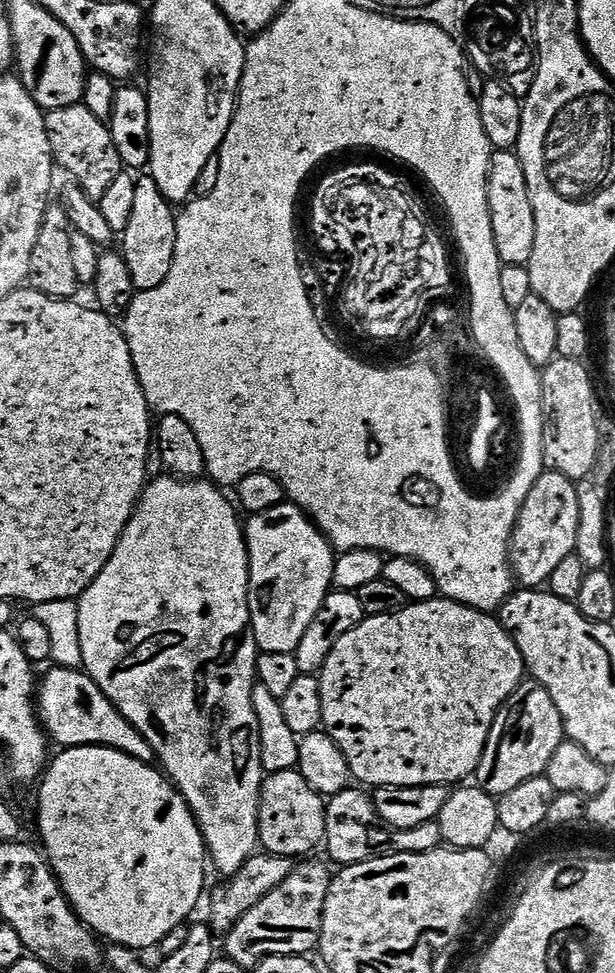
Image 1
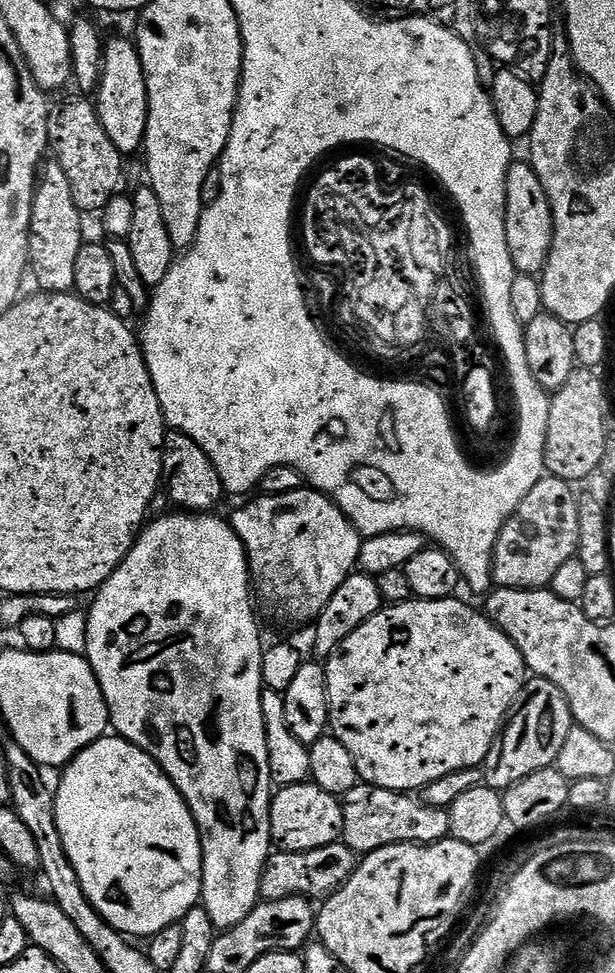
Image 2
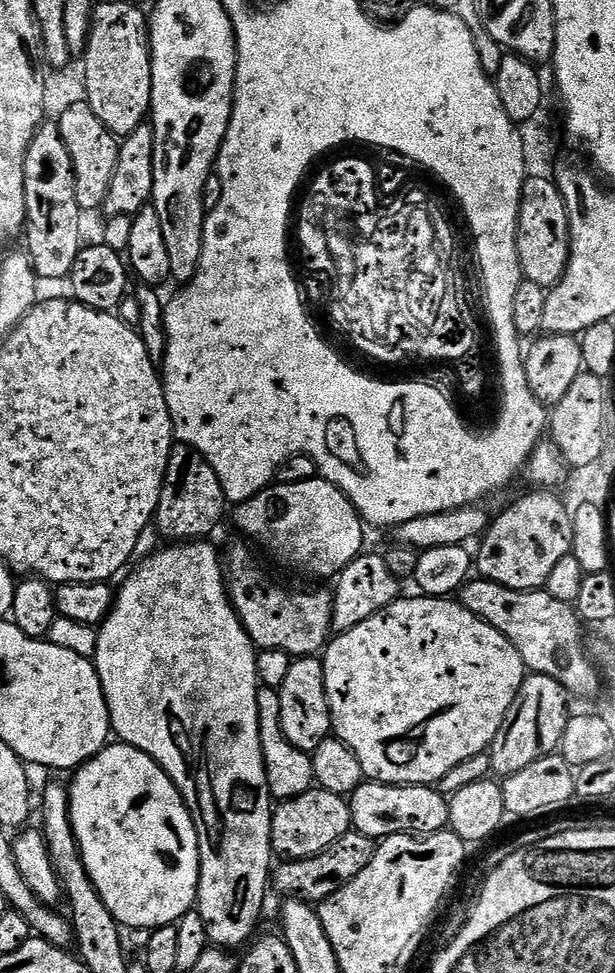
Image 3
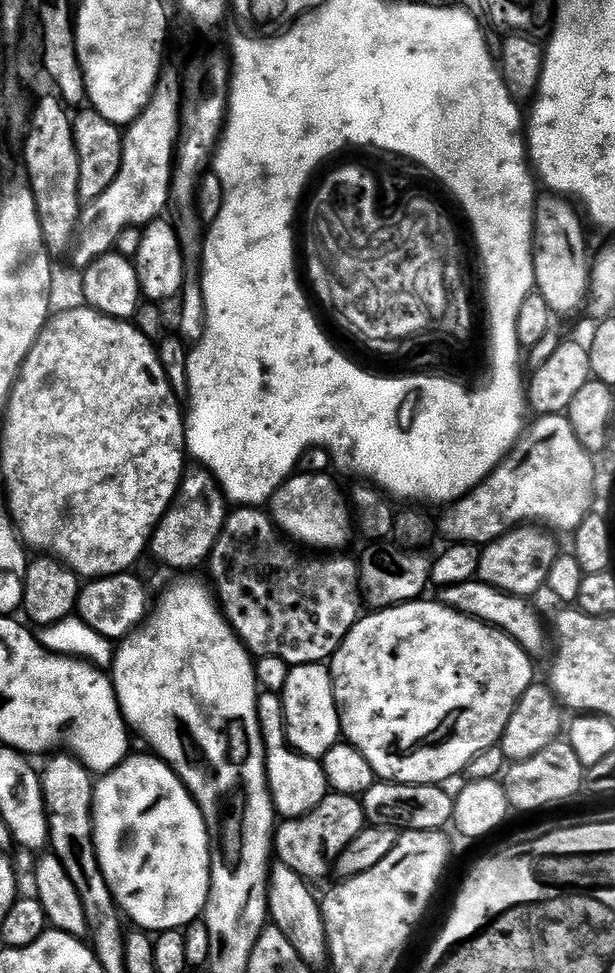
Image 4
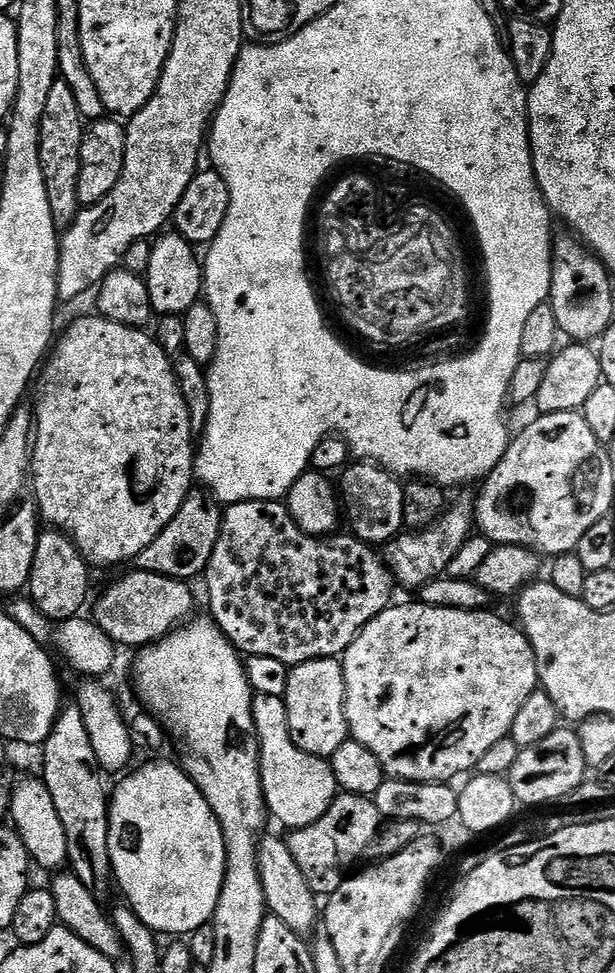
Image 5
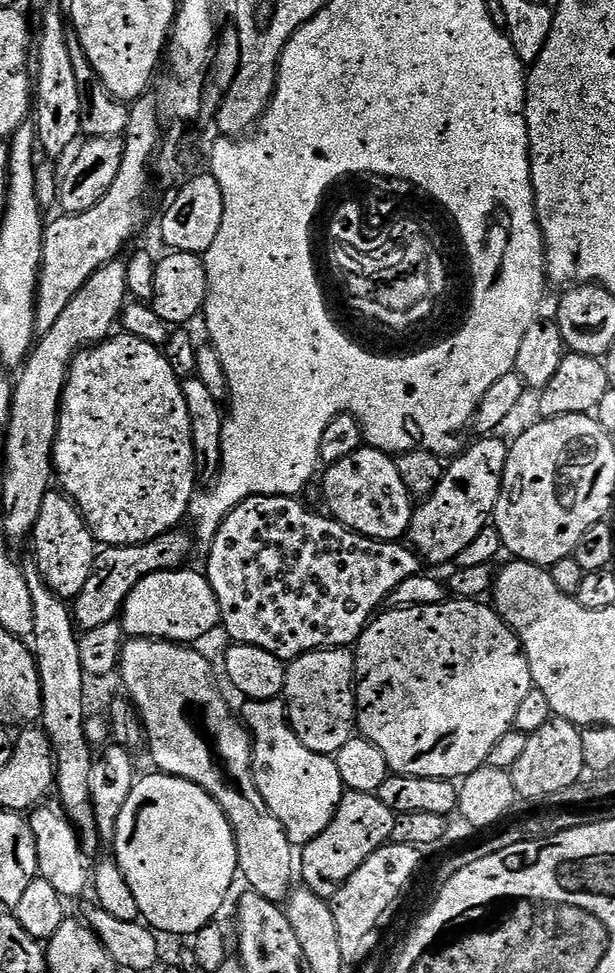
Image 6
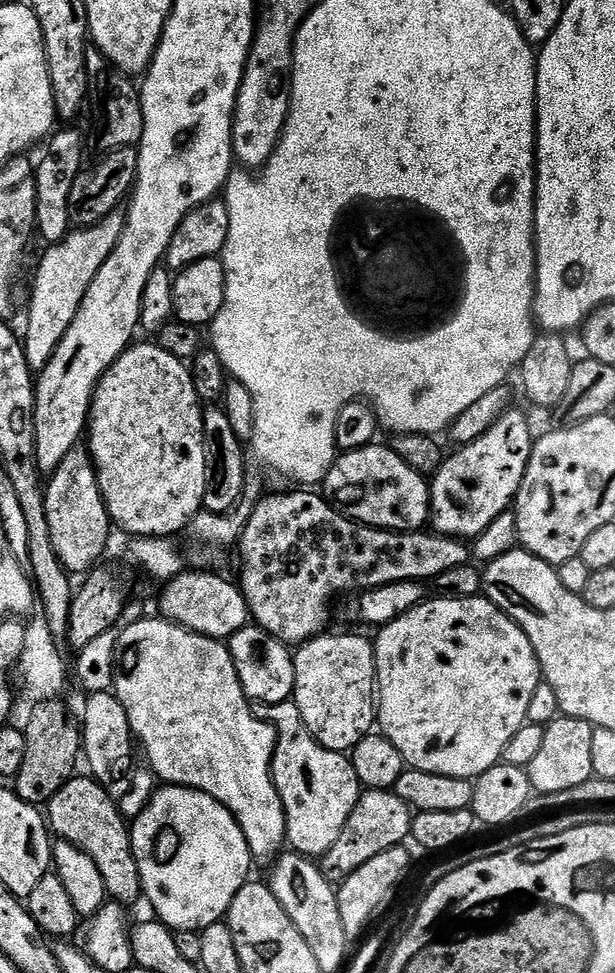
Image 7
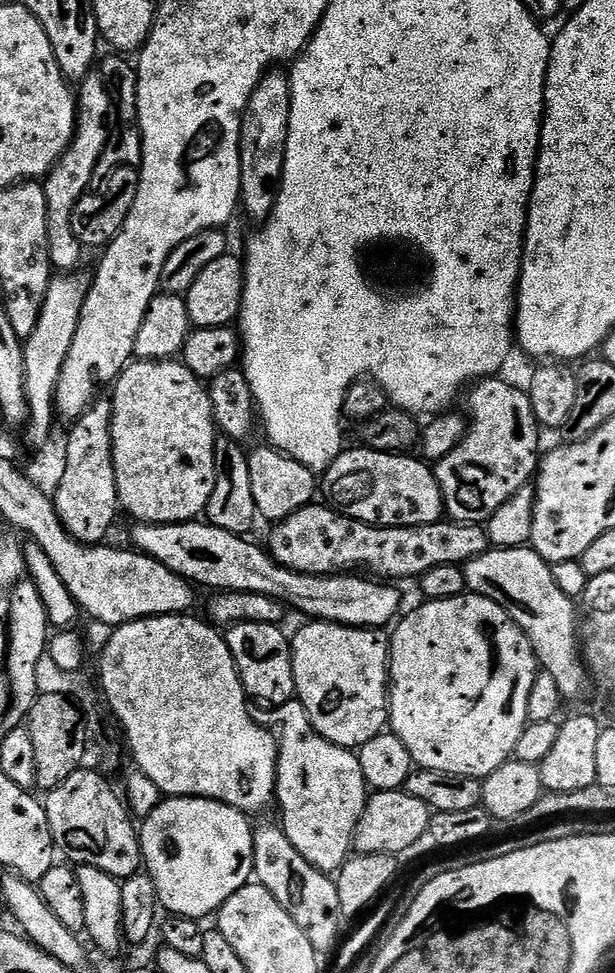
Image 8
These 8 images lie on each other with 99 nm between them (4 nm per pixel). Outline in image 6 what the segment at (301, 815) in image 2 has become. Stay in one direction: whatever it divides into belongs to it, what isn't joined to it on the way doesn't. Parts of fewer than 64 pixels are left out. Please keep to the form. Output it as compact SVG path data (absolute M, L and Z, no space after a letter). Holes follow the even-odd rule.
M345 791L330 826L326 826L318 838L303 845L301 852L304 853L299 853L298 872L301 877L304 875L303 887L309 888L315 896L331 901L332 895L352 877L354 870L358 870L370 854L392 840L397 819L397 813L392 812L373 793Z

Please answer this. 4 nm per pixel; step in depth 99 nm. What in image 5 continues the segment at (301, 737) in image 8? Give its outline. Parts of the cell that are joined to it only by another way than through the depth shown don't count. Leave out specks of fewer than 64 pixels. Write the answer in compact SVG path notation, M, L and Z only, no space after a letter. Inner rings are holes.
M256 696L252 701L252 718L256 739L260 741L260 785L271 819L273 816L281 820L288 830L318 822L338 795L331 763L306 754L292 741L288 733L288 711L281 697Z

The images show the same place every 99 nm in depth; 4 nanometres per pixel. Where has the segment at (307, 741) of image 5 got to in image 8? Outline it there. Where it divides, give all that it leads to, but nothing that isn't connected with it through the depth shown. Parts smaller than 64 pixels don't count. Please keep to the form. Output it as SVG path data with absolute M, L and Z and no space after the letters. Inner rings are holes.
M308 622L304 629L295 637L291 637L292 665L294 666L294 682L296 683L296 696L300 705L306 710L314 730L322 734L330 742L343 748L359 750L370 738L381 735L390 724L390 640L383 631L374 628L347 628L345 624L326 624L323 622Z

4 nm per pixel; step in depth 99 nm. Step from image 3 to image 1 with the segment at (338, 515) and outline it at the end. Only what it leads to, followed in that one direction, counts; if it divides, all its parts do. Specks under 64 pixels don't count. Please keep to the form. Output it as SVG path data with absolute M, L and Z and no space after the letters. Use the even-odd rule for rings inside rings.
M285 502L262 514L251 515L245 523L248 548L248 613L250 635L264 653L294 654L315 614L333 587L336 552L326 535L312 523L311 517L296 504Z

